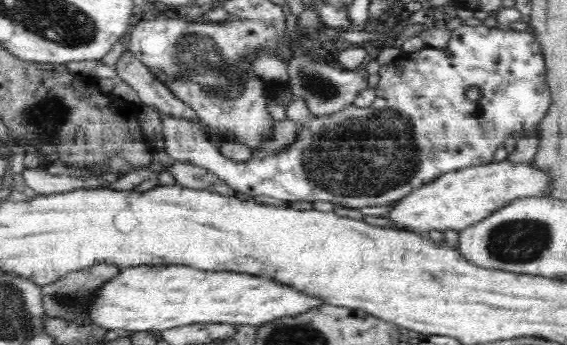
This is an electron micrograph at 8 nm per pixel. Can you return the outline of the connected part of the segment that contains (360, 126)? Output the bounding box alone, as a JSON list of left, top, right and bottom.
[160,24,551,209]

